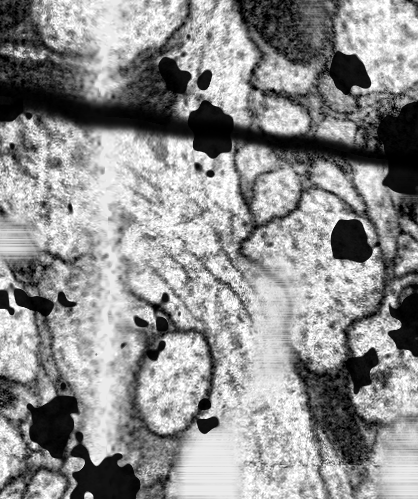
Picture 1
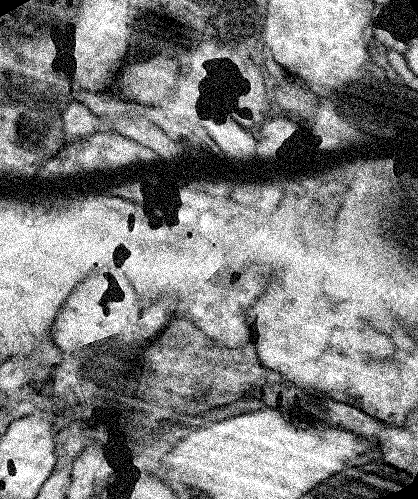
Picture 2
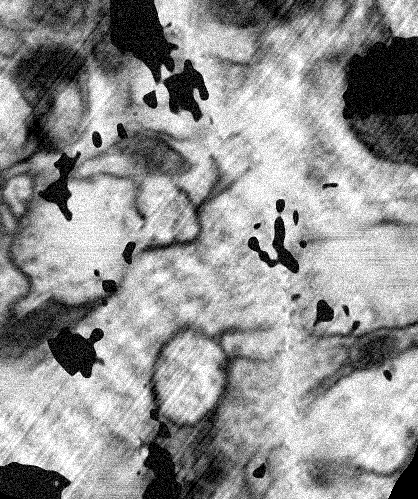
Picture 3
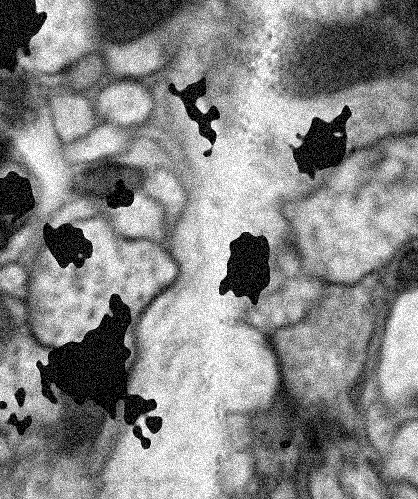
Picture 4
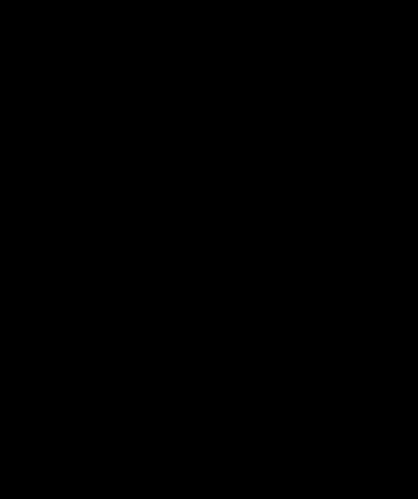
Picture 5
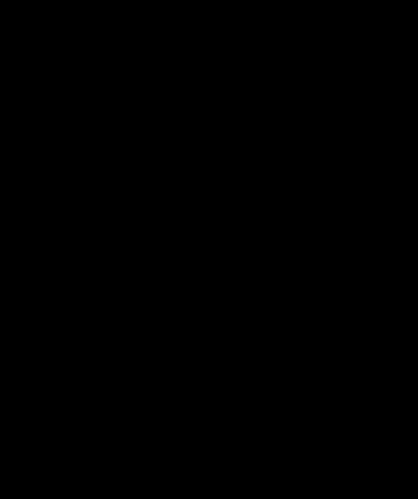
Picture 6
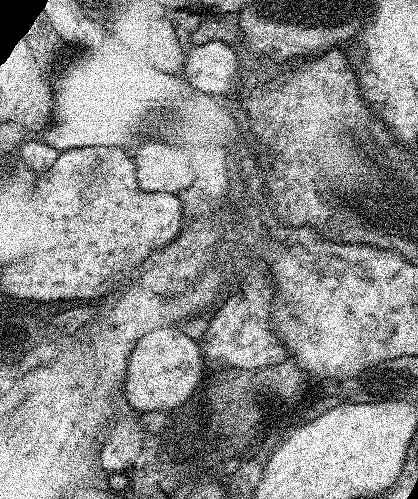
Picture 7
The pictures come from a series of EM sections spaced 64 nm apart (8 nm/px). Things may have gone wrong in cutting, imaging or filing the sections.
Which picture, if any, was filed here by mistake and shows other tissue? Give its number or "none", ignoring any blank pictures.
none

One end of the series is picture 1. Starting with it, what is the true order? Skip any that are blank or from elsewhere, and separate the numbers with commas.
1, 3, 4, 2, 7

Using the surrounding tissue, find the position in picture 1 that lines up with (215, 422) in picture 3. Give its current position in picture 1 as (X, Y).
(126, 413)

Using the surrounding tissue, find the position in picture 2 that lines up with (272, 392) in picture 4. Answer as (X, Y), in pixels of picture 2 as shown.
(129, 344)

